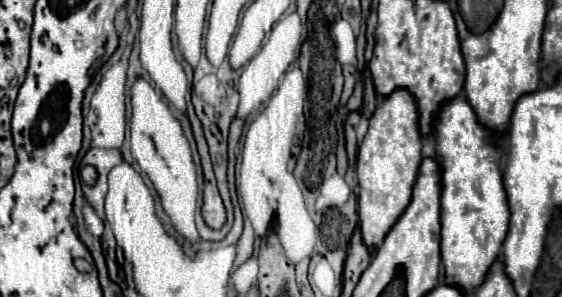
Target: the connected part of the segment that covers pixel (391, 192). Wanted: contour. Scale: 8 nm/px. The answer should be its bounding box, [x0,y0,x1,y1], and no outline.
[358,89,422,249]

